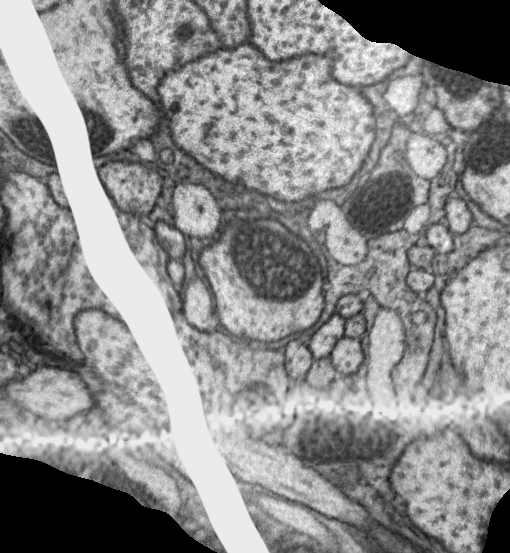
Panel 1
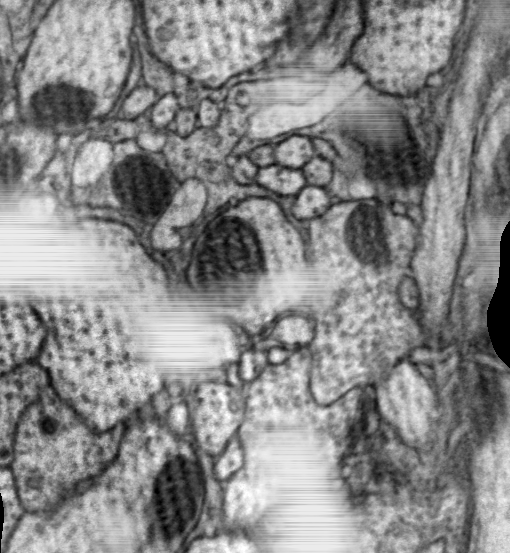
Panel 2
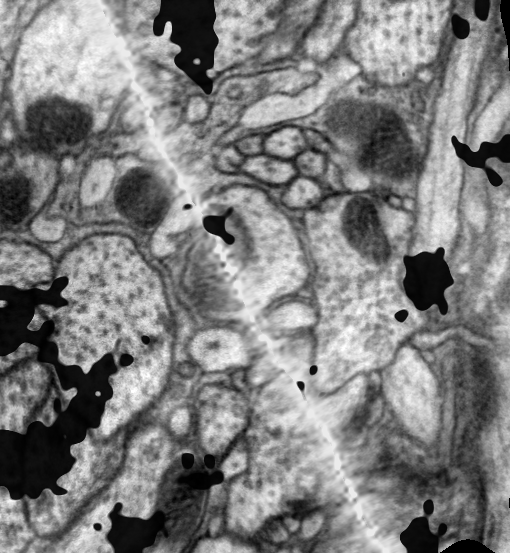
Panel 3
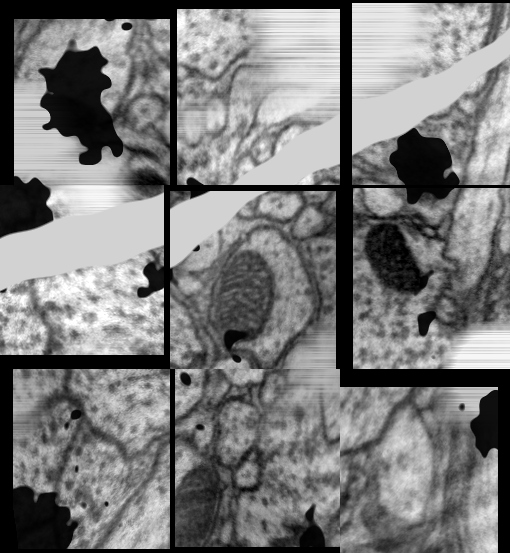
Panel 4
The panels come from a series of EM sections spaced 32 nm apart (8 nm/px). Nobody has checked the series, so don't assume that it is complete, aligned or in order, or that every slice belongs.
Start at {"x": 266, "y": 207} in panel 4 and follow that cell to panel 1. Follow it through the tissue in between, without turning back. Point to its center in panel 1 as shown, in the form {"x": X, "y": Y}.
{"x": 322, "y": 342}

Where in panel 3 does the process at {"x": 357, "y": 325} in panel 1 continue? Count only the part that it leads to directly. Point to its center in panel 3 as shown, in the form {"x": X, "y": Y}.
{"x": 250, "y": 146}

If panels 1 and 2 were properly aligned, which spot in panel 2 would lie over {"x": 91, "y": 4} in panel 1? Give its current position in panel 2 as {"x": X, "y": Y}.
{"x": 51, "y": 529}

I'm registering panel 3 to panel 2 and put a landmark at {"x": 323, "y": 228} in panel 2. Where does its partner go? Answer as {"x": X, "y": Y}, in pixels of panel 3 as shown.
{"x": 319, "y": 219}

